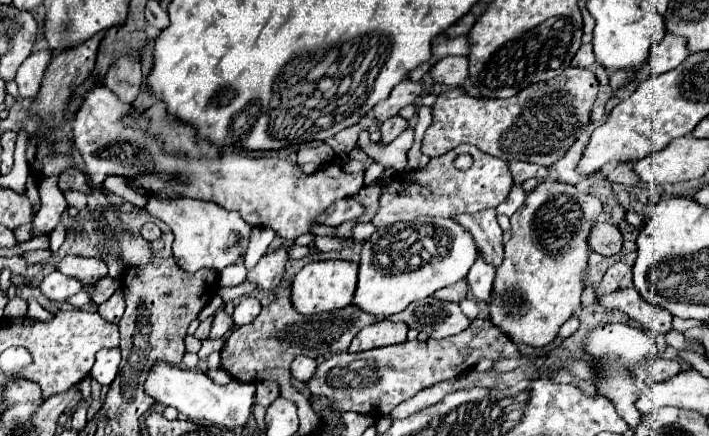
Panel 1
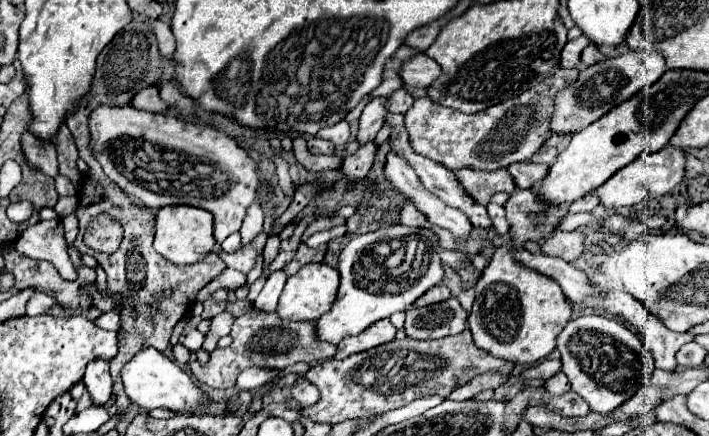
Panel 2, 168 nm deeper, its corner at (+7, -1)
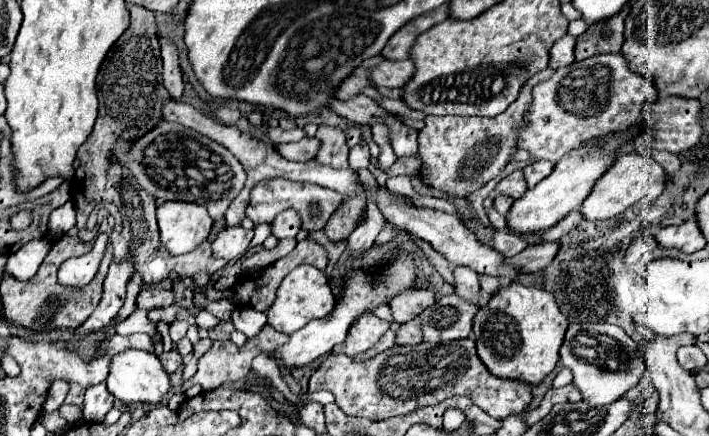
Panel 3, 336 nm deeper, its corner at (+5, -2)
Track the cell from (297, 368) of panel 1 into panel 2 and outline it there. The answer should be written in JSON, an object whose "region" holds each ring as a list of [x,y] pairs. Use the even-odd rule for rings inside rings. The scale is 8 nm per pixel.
{"region":[[[299,378],[299,380],[293,384],[291,394],[293,394],[293,398],[295,398],[303,408],[305,408],[305,406],[311,406],[311,404],[317,402],[317,398],[319,398],[317,386],[313,386],[311,382],[307,382],[305,378]]]}

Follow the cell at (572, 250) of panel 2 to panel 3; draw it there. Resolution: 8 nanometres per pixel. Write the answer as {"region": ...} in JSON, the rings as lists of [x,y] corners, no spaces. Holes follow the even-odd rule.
{"region":[[[543,243],[543,245],[529,245],[523,253],[509,259],[511,267],[515,267],[519,273],[539,273],[551,259],[555,259],[555,253],[559,251],[559,243]]]}

